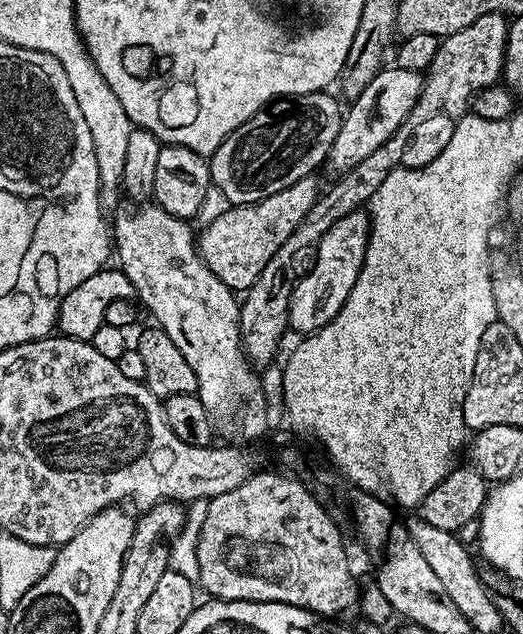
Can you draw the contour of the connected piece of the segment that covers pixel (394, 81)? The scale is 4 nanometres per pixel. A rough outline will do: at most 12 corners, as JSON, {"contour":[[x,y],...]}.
{"contour":[[384,68],[346,107],[329,166],[346,172],[413,112],[424,75]]}

